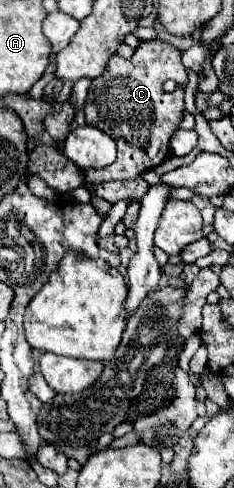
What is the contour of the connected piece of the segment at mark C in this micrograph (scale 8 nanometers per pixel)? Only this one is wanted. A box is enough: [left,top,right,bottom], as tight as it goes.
[83,40,187,182]

